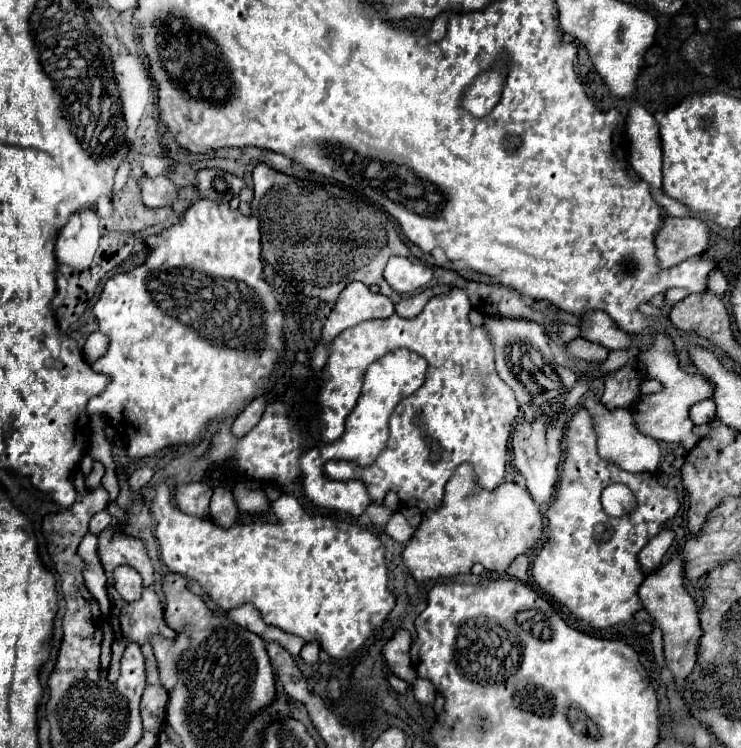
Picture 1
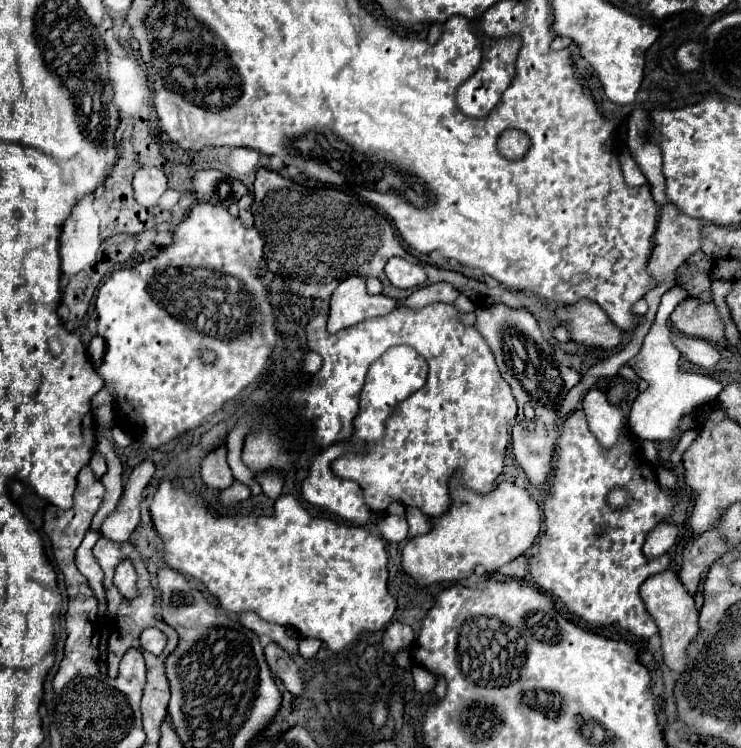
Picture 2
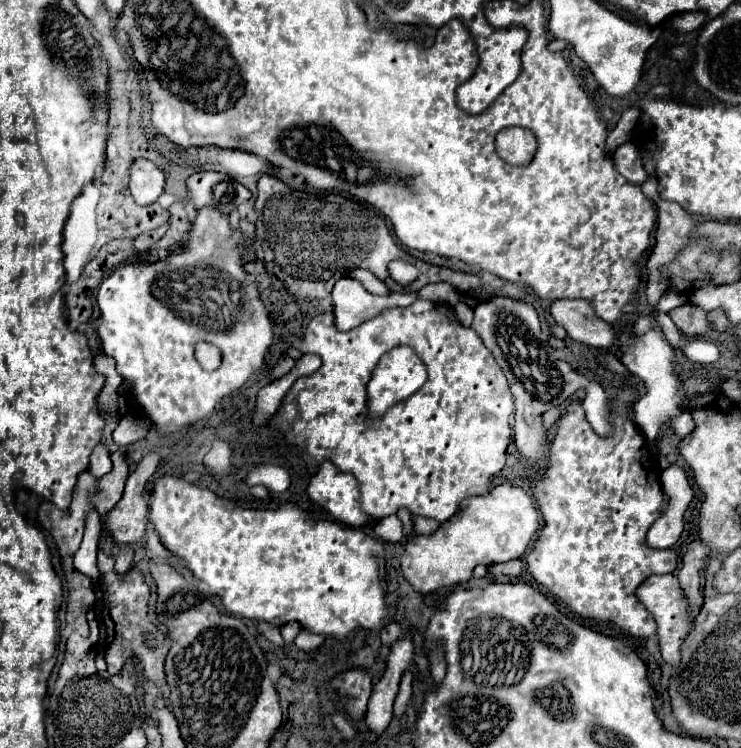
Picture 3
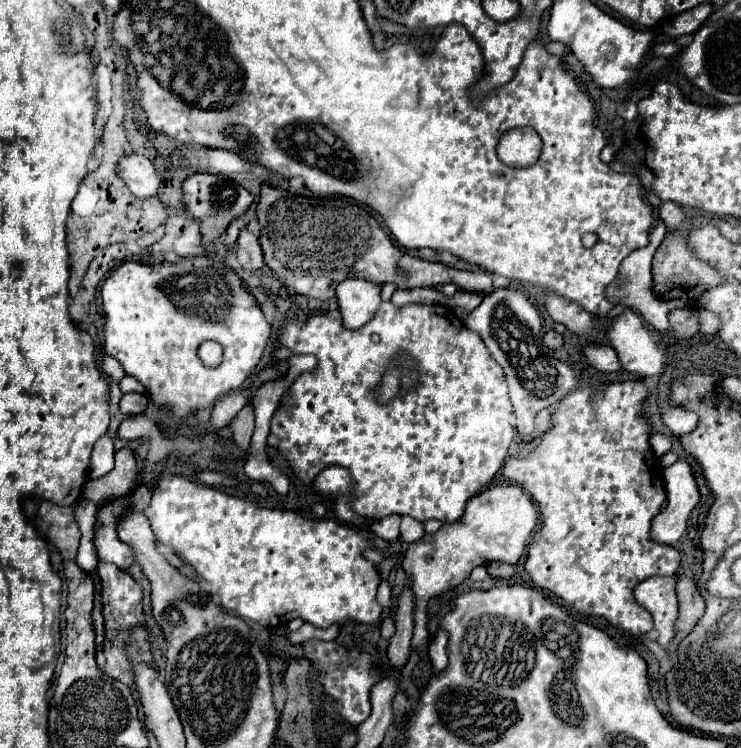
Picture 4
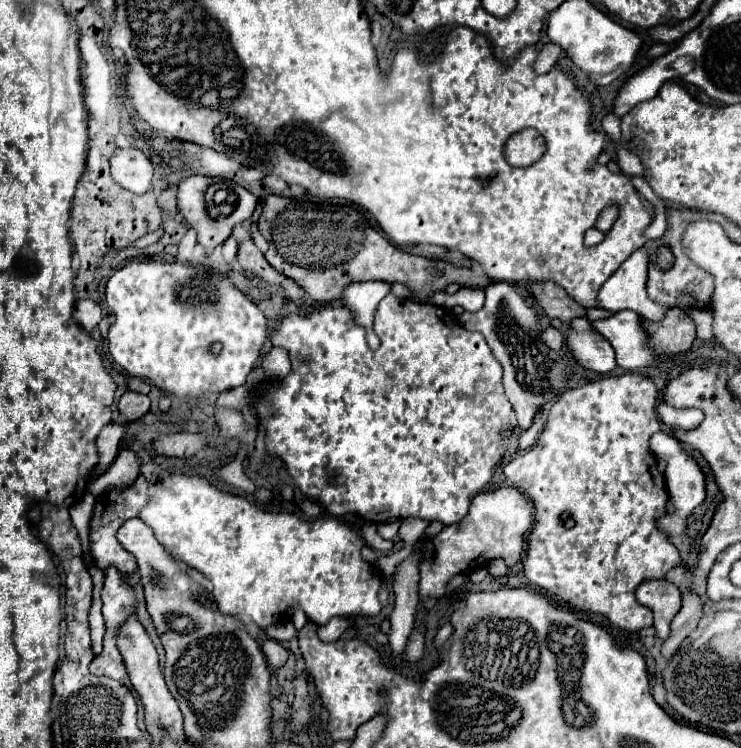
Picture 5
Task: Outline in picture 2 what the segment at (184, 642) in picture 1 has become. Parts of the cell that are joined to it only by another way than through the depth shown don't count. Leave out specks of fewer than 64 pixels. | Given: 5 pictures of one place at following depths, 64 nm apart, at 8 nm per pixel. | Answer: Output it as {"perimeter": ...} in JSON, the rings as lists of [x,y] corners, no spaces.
{"perimeter":[[[144,630],[142,636],[140,636],[140,646],[148,652],[154,652],[154,654],[162,654],[164,646],[166,646],[166,636],[160,634],[160,630]]]}

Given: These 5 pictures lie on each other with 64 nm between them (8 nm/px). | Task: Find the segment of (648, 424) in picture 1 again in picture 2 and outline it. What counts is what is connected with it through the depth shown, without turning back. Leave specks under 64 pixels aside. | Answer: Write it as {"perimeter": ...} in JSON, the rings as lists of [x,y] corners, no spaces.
{"perimeter":[[[680,286],[670,288],[662,296],[656,320],[654,320],[650,332],[646,334],[640,352],[632,360],[628,360],[628,366],[648,384],[648,388],[644,392],[640,392],[638,398],[634,400],[630,418],[628,418],[628,426],[632,428],[632,434],[640,440],[658,442],[658,440],[670,440],[670,438],[678,436],[682,432],[680,430],[682,416],[692,414],[696,410],[696,406],[704,404],[706,400],[714,400],[722,390],[720,380],[704,376],[704,374],[686,374],[686,372],[680,372],[680,368],[678,368],[680,352],[670,342],[670,330],[666,326],[666,320],[670,318],[670,312],[686,298],[688,298],[688,292]]]}

